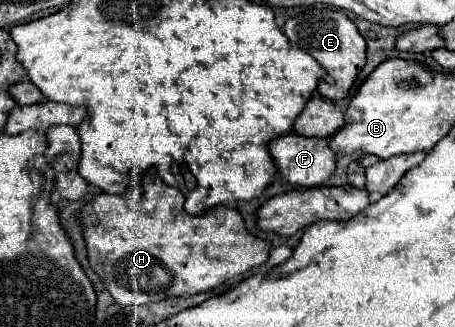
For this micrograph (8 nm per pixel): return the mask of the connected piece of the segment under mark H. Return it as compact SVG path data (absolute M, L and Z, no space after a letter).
M146 171L142 177L144 195L96 195L82 207L82 221L86 225L84 239L92 269L100 275L106 289L118 305L146 305L148 301L162 301L168 297L190 297L222 285L226 279L242 275L258 267L270 257L270 241L246 233L242 215L226 205L218 205L204 215L188 215L184 211L184 195L180 189L166 185L156 171Z

